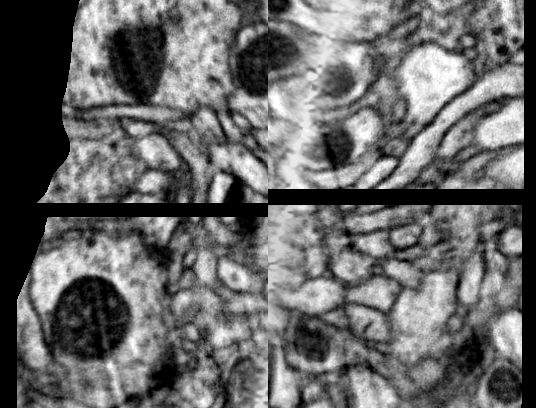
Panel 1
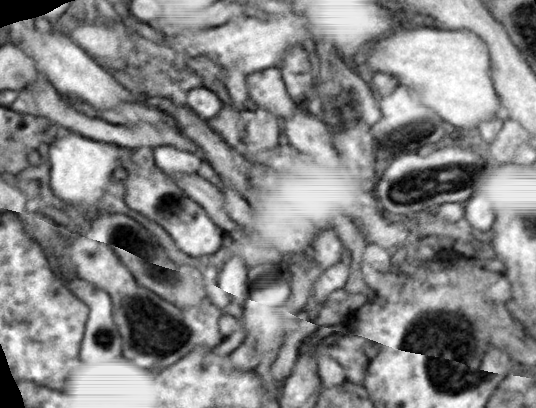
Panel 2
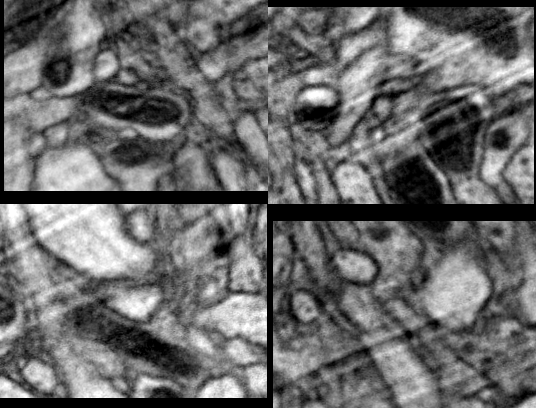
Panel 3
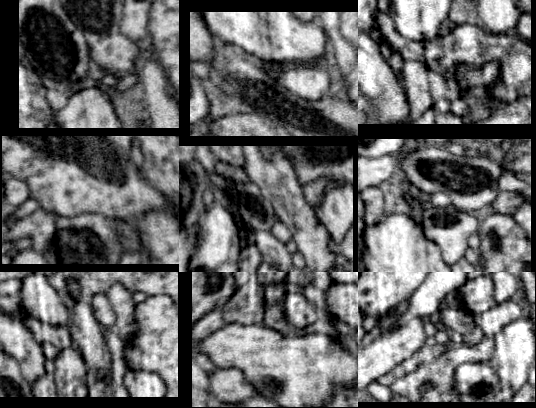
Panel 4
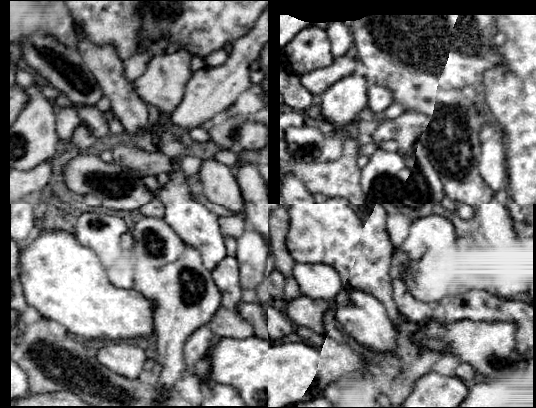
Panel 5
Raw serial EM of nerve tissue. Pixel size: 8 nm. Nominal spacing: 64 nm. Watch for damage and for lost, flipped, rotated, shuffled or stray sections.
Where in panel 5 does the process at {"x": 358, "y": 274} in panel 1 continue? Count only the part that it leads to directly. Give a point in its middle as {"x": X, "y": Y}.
{"x": 253, "y": 250}

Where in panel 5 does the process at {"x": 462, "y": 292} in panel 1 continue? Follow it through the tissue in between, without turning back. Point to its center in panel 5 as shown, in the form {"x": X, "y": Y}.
{"x": 218, "y": 400}

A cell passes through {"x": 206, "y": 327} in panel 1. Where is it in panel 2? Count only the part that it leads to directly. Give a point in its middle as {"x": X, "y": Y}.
{"x": 378, "y": 259}

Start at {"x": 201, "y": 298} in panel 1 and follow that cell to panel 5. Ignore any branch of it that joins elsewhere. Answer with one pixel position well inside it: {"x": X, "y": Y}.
{"x": 163, "y": 85}

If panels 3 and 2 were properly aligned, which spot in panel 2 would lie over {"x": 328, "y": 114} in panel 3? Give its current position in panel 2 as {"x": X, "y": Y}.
{"x": 251, "y": 288}

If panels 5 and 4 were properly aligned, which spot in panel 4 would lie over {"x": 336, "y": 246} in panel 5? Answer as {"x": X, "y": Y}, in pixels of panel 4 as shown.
{"x": 163, "y": 353}

